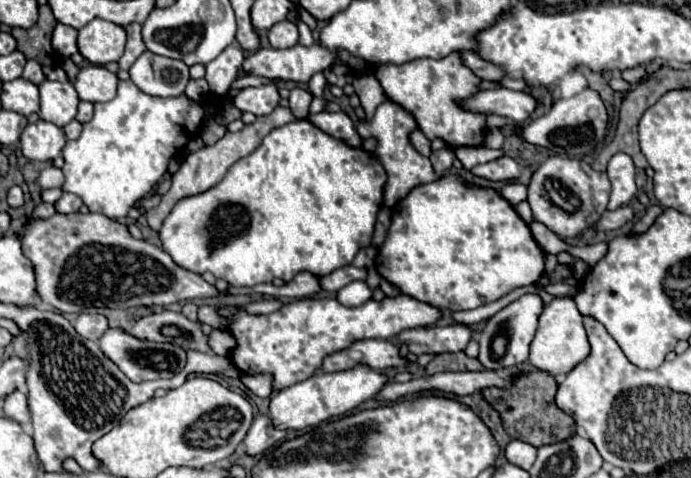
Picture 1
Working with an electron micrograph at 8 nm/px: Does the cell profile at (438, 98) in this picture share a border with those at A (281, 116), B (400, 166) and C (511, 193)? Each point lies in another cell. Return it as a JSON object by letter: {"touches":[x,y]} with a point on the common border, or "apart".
{"A":"apart","B":{"touches":[407,110]},"C":"apart"}

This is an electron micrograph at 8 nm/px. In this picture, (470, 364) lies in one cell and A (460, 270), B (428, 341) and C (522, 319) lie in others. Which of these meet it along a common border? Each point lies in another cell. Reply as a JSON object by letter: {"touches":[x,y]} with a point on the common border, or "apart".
{"A":"apart","B":{"touches":[450,351]},"C":{"touches":[481,363]}}

